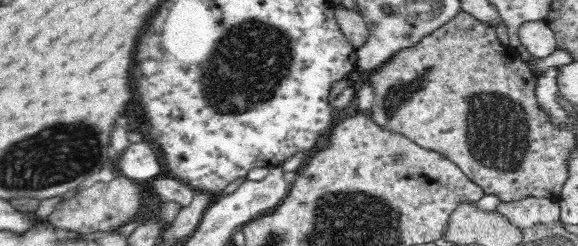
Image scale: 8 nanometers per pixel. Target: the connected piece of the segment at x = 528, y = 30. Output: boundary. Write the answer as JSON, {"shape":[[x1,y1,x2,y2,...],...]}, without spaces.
{"shape":[[529,21,519,27,519,40,531,55,545,60,558,50,555,34,544,21]]}

